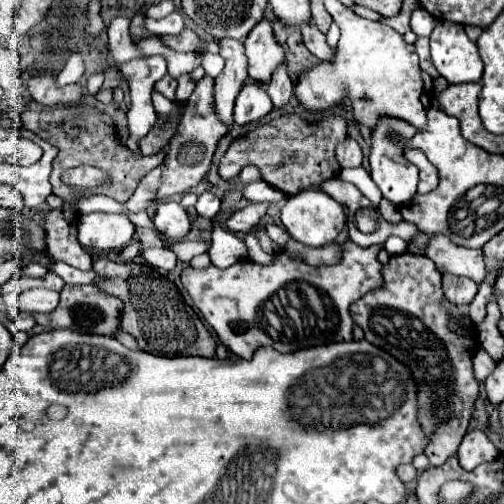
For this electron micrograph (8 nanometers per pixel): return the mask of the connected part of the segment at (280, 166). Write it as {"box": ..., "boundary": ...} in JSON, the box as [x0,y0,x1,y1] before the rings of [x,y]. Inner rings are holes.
{"box":[219,115,347,195],"boundary":[[[283,115],[271,121],[269,125],[263,125],[253,133],[237,139],[221,159],[219,175],[223,179],[233,179],[239,175],[239,171],[245,165],[251,163],[261,169],[263,181],[267,181],[271,187],[287,195],[295,195],[303,189],[315,187],[315,179],[319,187],[323,181],[335,177],[341,169],[335,159],[335,147],[345,141],[345,131],[347,131],[347,123],[343,117],[337,115],[327,117],[317,125],[309,125],[295,115]],[[293,155],[295,155],[295,163],[293,163]]]}

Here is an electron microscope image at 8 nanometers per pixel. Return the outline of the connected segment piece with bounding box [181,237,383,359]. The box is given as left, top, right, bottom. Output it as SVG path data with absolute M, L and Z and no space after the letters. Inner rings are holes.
M347 237L341 249L343 255L337 265L313 267L281 249L273 253L271 265L243 259L227 269L213 265L207 269L185 267L181 271L181 283L221 343L243 359L251 359L255 349L263 345L291 353L311 345L353 341L349 305L365 293L383 287L381 263L377 259L383 245L359 247Z

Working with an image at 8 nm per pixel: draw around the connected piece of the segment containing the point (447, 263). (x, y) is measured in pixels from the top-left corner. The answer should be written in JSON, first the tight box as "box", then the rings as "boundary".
{"box":[427,235,489,285],"boundary":[[[433,235],[427,245],[427,257],[435,261],[435,267],[439,273],[451,273],[459,277],[469,277],[477,285],[483,283],[489,275],[489,269],[485,265],[485,253],[483,249],[467,249],[455,245],[445,235]]]}

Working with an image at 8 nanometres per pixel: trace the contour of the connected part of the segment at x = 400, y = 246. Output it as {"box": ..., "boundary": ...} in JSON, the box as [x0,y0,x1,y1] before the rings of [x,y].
{"box":[385,237,405,255],"boundary":[[[389,237],[387,241],[385,241],[385,251],[389,253],[389,255],[401,255],[403,251],[405,251],[405,241],[401,239],[401,237]]]}

